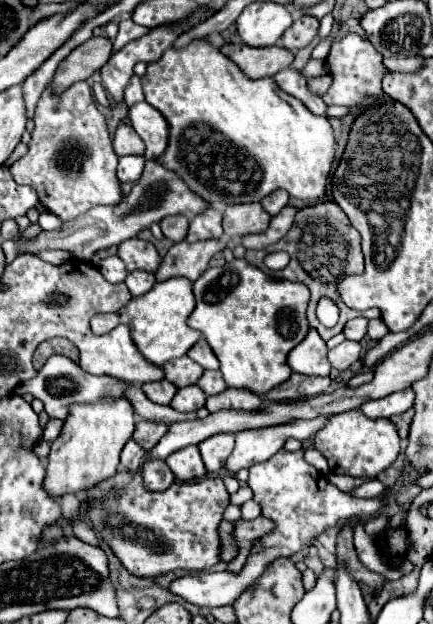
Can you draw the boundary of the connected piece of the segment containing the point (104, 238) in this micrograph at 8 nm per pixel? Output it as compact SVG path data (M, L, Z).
M147 160L141 178L133 184L131 192L127 196L123 196L123 200L119 204L105 206L105 208L95 206L95 208L87 210L83 216L77 216L77 218L69 220L67 224L63 224L61 230L41 232L35 242L27 242L23 246L23 252L35 254L45 248L69 250L75 254L75 258L89 262L93 252L109 248L109 246L119 246L121 242L135 238L139 232L151 228L151 224L161 222L169 214L173 216L173 214L189 214L191 212L193 216L197 216L199 212L205 212L205 206L209 206L209 204L205 204L205 200L195 196L195 192L189 192L189 186L185 184L185 180L181 180L175 172L169 172L169 168L165 168L159 160Z

